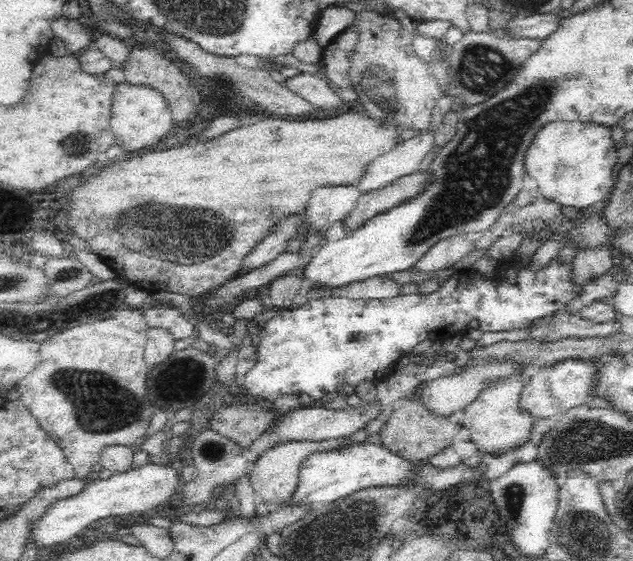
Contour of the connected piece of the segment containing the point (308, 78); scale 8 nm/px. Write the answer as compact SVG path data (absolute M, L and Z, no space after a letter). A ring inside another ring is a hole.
M300 72L297 76L287 79L286 85L318 109L338 109L344 105L344 100L334 92L323 74Z

